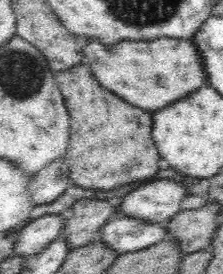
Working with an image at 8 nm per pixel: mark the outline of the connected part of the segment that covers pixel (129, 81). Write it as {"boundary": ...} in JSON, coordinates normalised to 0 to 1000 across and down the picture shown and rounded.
{"boundary":[[[426,139],[390,142],[372,168],[377,219],[448,310],[543,354],[552,369],[650,405],[722,398],[830,354],[919,303],[910,223],[888,172],[839,142],[695,142],[695,150],[552,150],[480,179]]]}

